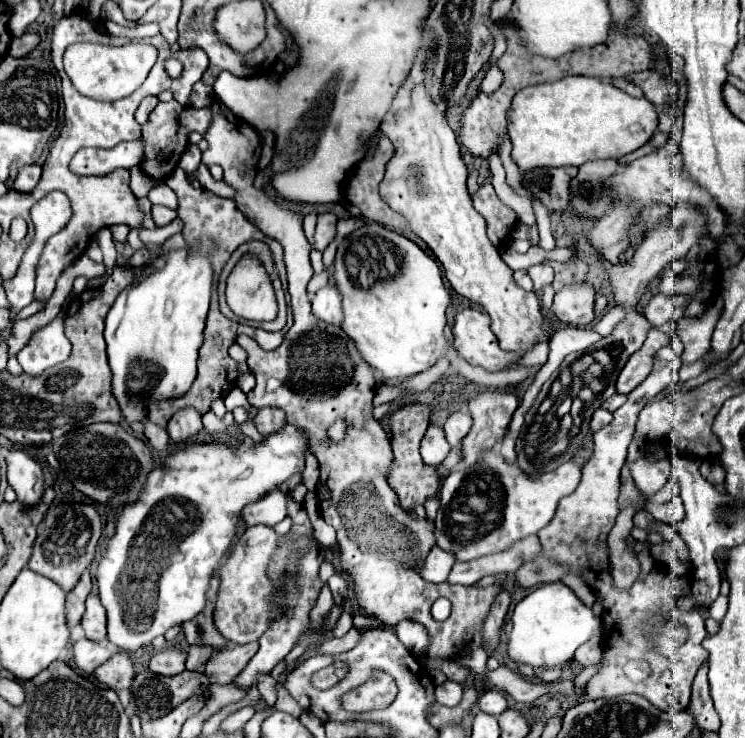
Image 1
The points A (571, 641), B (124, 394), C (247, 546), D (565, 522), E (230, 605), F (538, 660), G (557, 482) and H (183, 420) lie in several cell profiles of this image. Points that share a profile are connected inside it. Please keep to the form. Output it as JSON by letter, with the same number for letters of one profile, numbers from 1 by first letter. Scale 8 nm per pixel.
{"A":1,"B":2,"C":3,"D":4,"E":3,"F":1,"G":5,"H":6}

